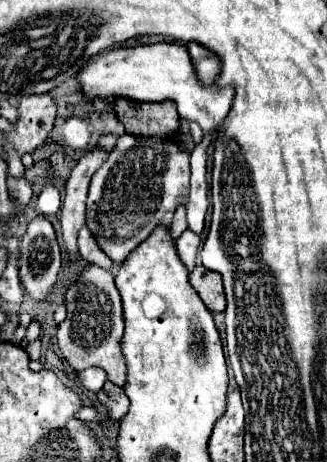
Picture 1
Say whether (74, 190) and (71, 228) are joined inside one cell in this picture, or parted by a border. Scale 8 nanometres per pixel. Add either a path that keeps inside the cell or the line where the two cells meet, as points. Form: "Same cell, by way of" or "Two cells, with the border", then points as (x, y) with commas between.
Same cell, by way of (67, 209)

